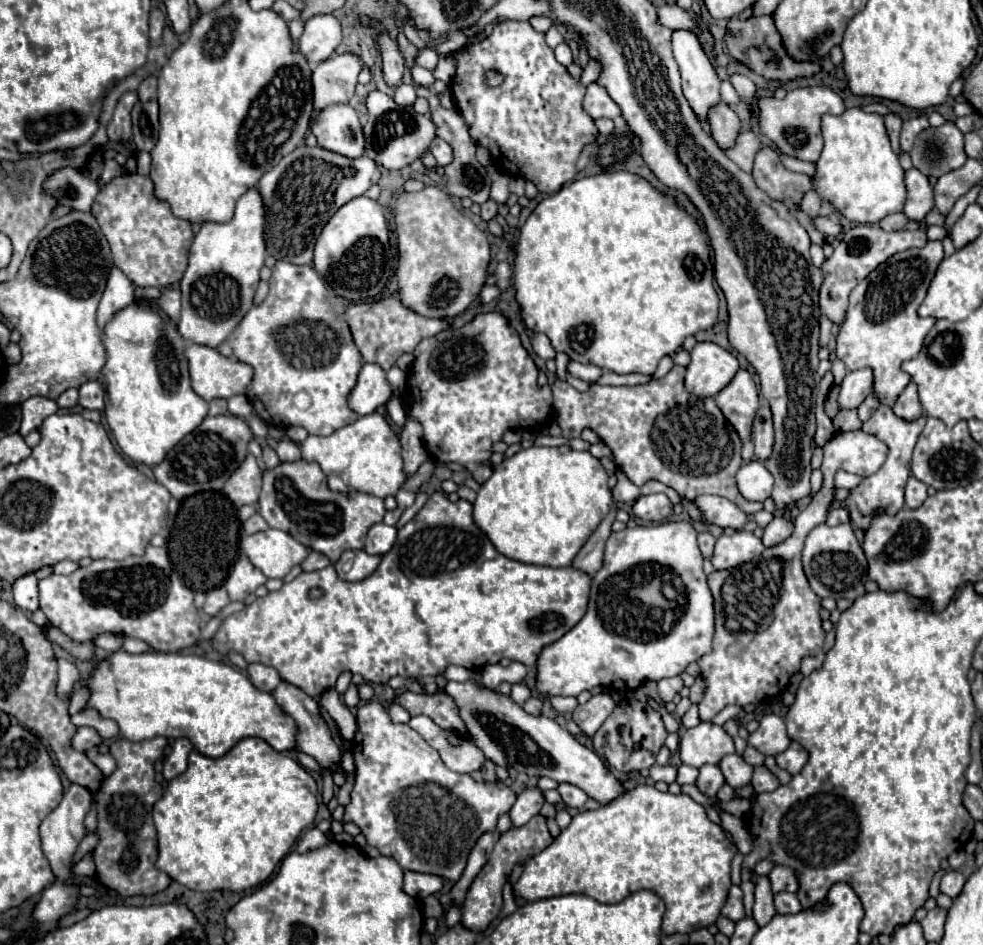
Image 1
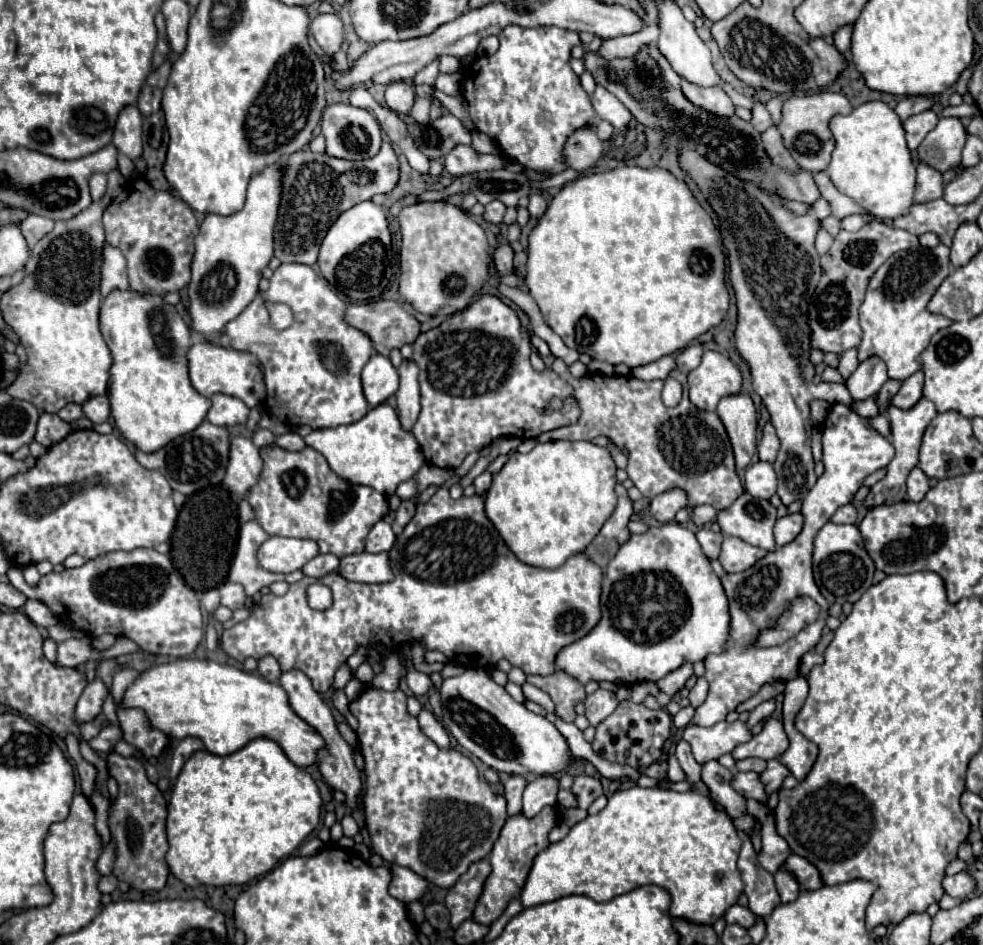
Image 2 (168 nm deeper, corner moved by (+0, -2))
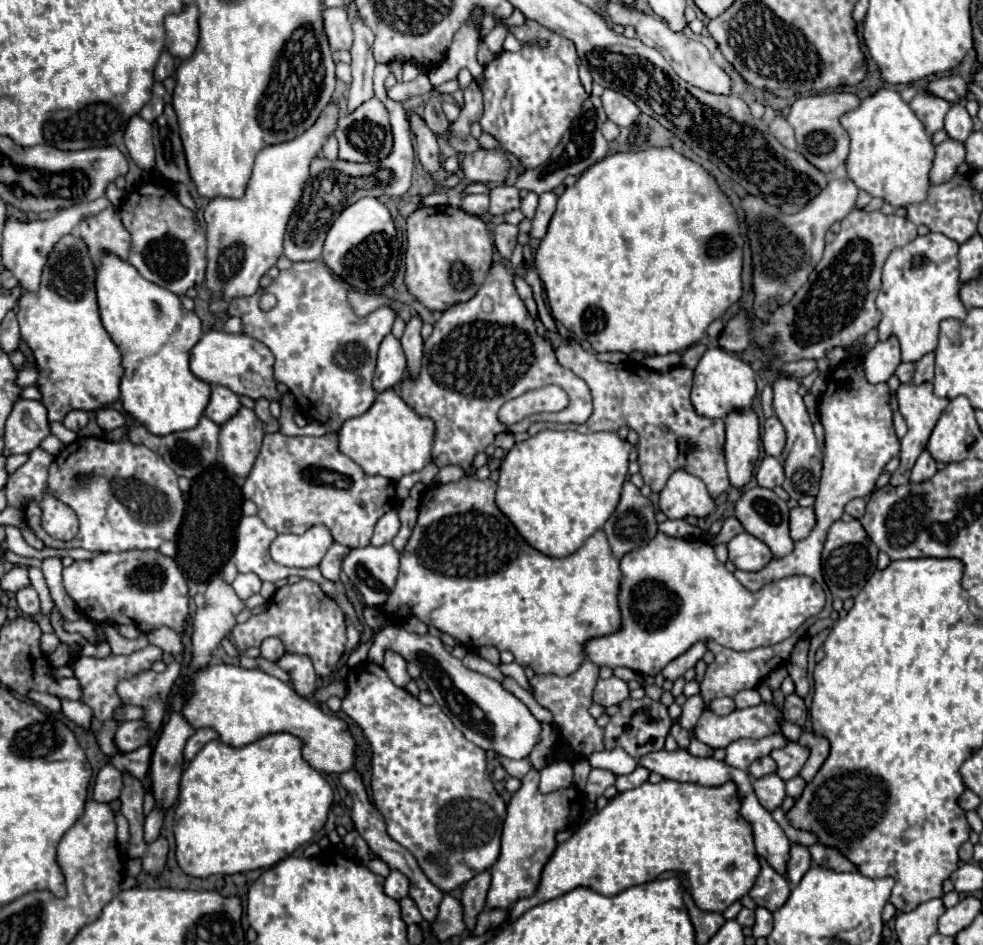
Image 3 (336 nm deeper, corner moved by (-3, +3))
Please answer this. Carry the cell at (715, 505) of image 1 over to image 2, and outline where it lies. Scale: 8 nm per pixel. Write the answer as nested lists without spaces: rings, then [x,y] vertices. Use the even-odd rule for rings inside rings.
[[[743,493],[731,507],[717,513],[717,523],[725,535],[739,537],[767,551],[775,549],[773,525],[777,521],[775,507],[765,499]]]

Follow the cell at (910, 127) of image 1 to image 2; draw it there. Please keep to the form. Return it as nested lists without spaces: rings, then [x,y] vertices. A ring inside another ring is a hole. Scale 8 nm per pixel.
[[[923,111],[919,115],[913,115],[909,117],[905,123],[903,123],[903,129],[905,129],[905,137],[907,137],[907,147],[911,151],[915,151],[919,147],[919,143],[925,139],[925,135],[937,125],[937,115],[933,111]]]

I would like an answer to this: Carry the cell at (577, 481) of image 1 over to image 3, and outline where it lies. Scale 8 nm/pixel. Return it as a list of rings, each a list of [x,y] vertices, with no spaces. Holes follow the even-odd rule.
[[[540,430],[536,436],[516,442],[502,458],[496,504],[532,548],[546,556],[564,558],[576,552],[586,542],[586,538],[600,530],[616,510],[622,484],[628,476],[630,450],[632,444],[620,438],[616,432],[580,434],[574,430]]]

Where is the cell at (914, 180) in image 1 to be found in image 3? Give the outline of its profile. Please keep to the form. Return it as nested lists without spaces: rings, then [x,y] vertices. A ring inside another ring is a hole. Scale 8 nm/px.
[[[948,138],[942,144],[938,144],[934,166],[930,170],[930,182],[932,184],[948,182],[956,174],[956,168],[964,162],[964,156],[966,156],[964,142]]]

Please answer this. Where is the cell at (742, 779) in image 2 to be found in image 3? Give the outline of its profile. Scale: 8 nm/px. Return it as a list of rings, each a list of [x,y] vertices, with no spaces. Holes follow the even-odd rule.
[[[770,774],[770,776],[758,778],[752,782],[752,786],[754,786],[754,792],[756,792],[760,804],[768,812],[774,812],[776,808],[782,806],[784,798],[786,798],[786,782],[780,776]]]

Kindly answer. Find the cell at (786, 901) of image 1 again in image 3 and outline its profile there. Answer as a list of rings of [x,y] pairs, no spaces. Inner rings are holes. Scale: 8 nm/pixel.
[[[794,844],[790,850],[790,862],[788,862],[788,874],[786,874],[788,882],[798,884],[810,866],[812,866],[812,860],[810,860],[808,846]]]

